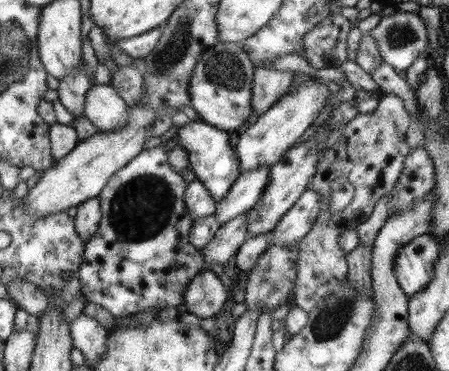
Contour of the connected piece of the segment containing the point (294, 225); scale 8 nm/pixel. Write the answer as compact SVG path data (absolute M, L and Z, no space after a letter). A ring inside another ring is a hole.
M306 189L290 210L282 215L270 232L269 243L298 242L312 228L312 223L320 208L320 197L316 191Z

